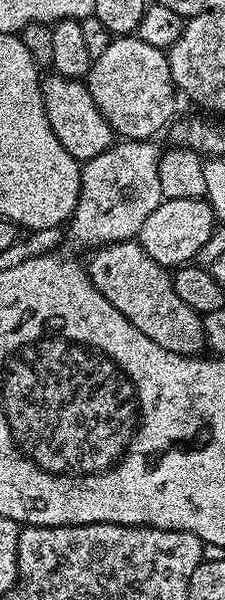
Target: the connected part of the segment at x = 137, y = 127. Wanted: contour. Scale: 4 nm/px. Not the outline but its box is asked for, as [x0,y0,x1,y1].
[87,36,178,140]

